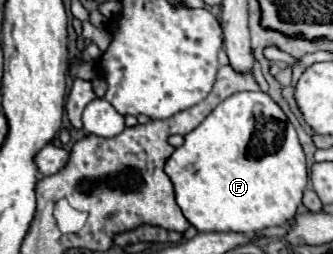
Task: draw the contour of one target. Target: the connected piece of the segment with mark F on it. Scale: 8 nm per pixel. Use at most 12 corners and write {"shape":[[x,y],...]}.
{"shape":[[236,92],[164,170],[198,232],[254,234],[308,182],[270,94]]}

